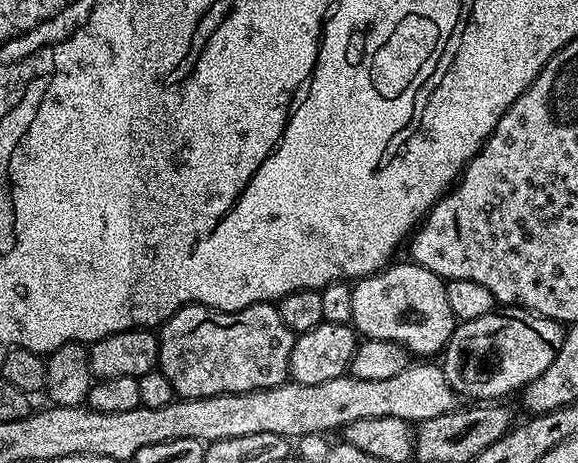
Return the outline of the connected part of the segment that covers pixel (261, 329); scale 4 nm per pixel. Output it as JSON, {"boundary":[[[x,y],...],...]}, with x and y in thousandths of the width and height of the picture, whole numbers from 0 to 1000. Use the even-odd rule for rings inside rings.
{"boundary":[[[455,654],[450,659],[431,659],[415,672],[389,676],[379,667],[367,667],[360,659],[317,659],[311,672],[304,672],[289,693],[282,693],[277,704],[277,726],[273,730],[273,786],[272,795],[280,799],[284,810],[298,827],[303,851],[315,862],[353,862],[367,853],[388,853],[389,849],[427,849],[445,840],[469,840],[479,832],[490,829],[497,821],[502,801],[502,769],[509,747],[512,721],[488,693],[479,657]]]}

